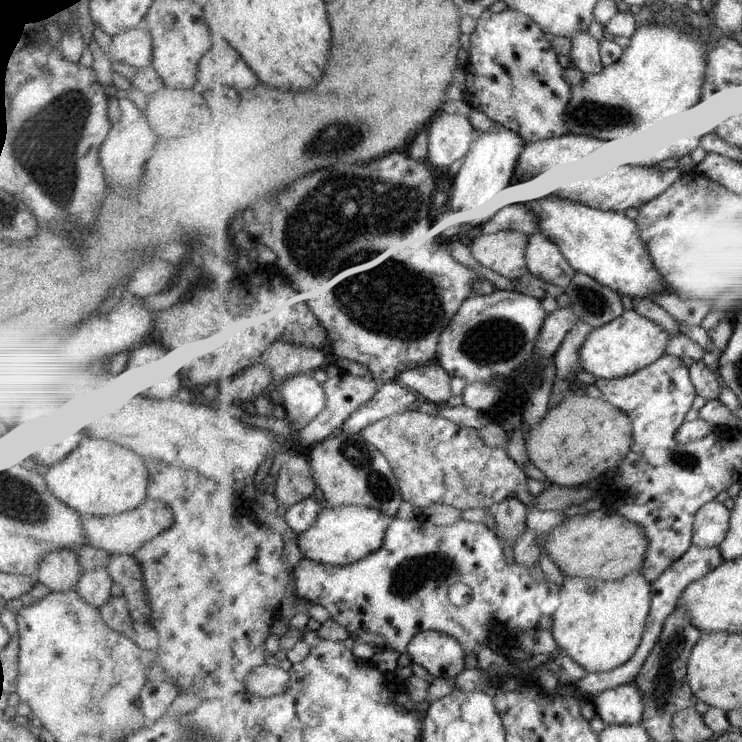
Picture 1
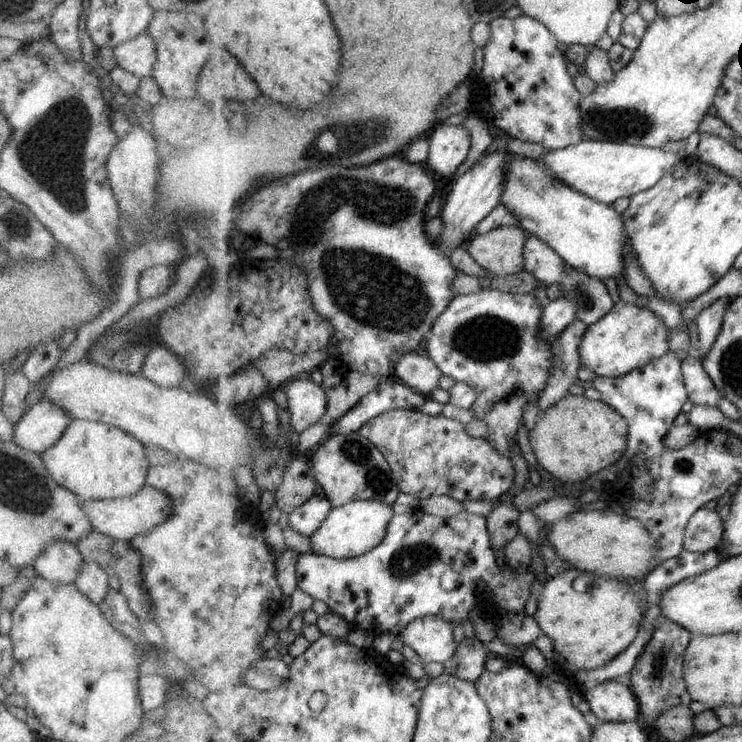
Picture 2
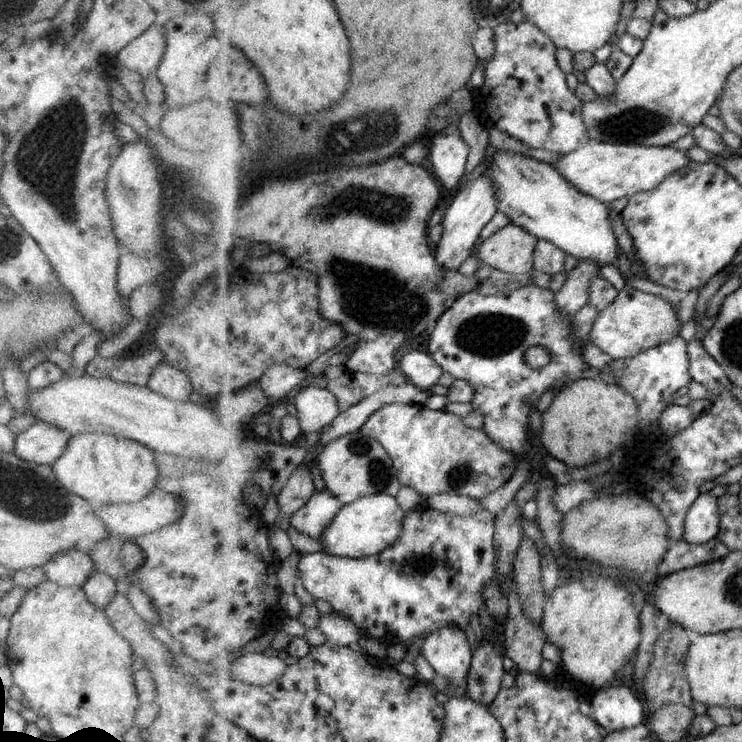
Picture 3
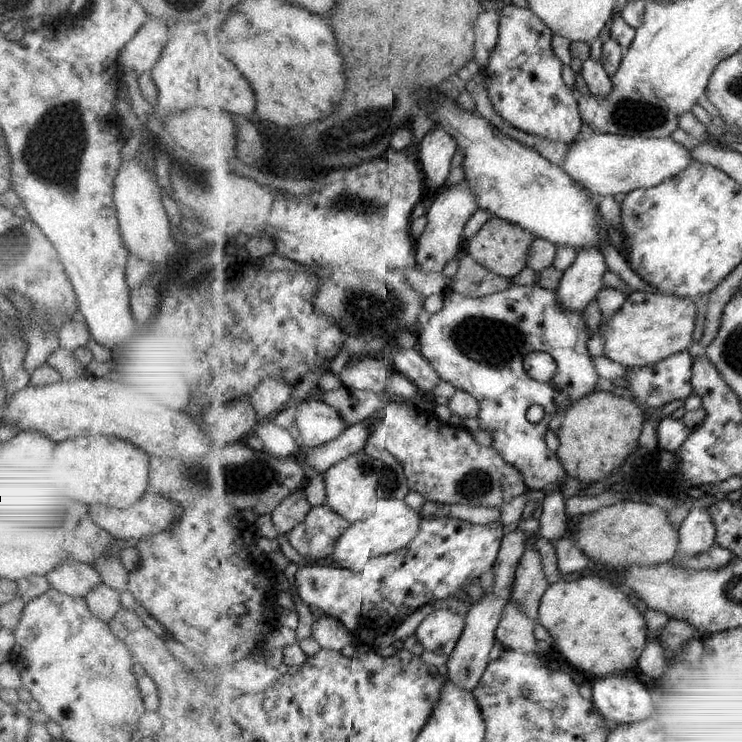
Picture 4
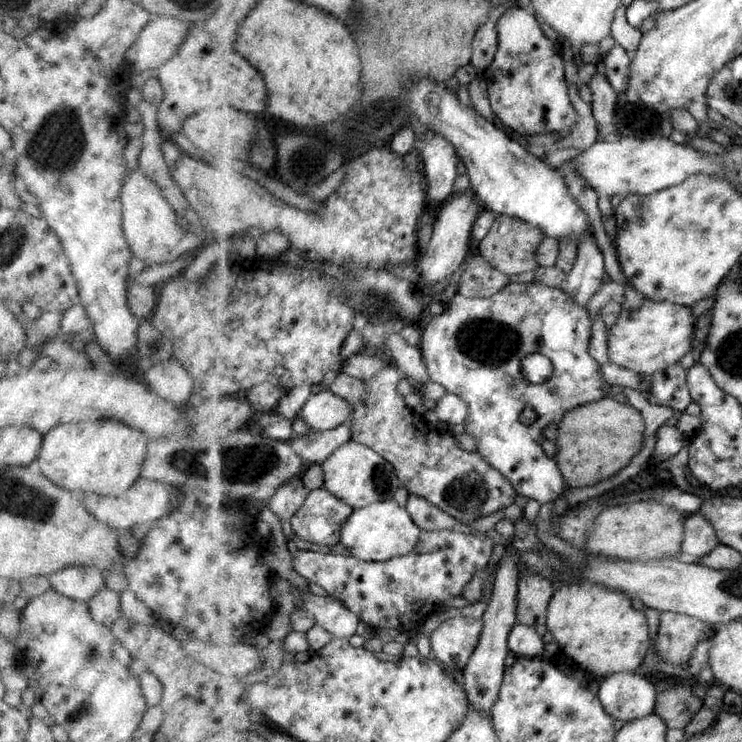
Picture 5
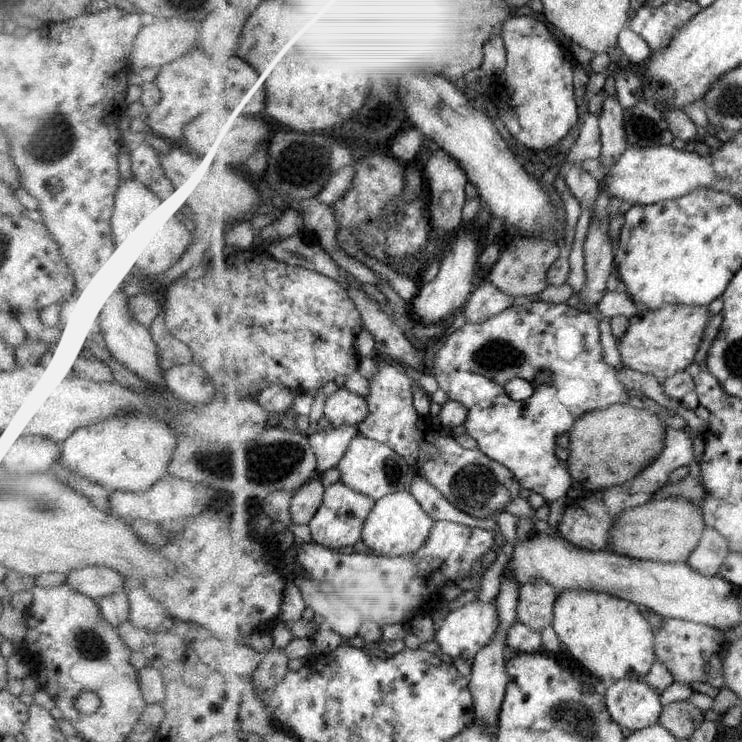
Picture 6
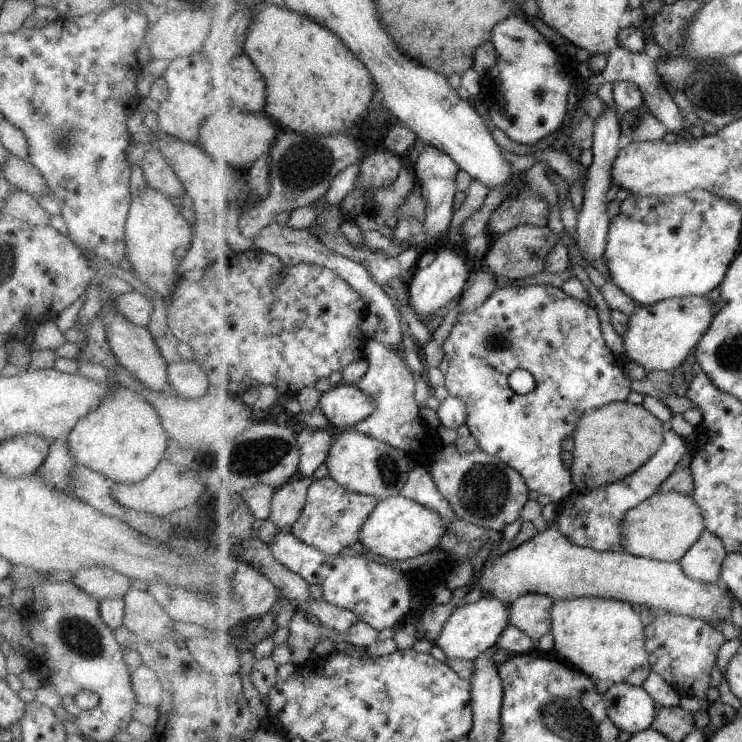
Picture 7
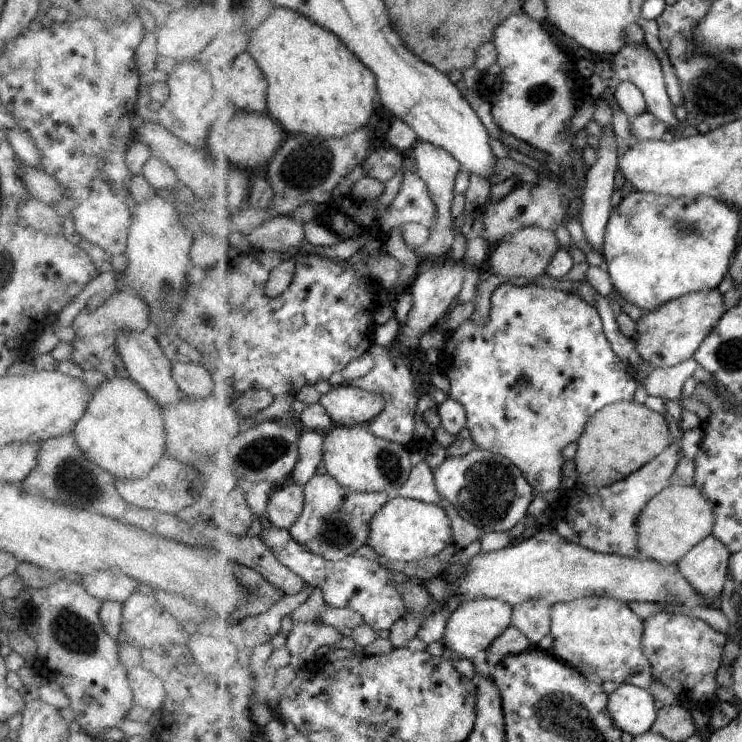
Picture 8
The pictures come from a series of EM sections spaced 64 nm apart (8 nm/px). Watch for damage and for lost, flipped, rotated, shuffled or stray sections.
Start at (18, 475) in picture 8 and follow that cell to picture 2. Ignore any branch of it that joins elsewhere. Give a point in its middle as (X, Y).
(38, 429)

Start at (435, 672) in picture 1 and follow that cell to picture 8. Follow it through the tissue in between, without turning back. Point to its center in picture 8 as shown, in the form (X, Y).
(475, 626)

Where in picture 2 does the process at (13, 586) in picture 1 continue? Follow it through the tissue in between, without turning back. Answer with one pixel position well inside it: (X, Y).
(0, 573)

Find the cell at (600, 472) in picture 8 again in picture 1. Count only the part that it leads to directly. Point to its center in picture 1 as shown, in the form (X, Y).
(586, 436)

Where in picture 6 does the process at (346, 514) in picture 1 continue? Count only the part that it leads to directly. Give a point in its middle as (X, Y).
(398, 524)

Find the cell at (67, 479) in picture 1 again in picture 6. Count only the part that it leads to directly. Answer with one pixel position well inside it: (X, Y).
(126, 453)

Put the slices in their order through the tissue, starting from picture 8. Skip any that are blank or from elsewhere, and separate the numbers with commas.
8, 7, 6, 5, 4, 3, 2, 1

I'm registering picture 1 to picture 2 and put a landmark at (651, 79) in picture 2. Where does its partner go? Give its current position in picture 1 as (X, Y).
(640, 74)

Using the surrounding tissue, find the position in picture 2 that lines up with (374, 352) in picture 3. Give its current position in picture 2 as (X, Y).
(369, 350)

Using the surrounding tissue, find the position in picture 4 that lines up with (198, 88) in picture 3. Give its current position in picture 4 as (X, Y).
(190, 93)

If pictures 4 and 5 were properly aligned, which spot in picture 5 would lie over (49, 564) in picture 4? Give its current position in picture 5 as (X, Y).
(43, 562)

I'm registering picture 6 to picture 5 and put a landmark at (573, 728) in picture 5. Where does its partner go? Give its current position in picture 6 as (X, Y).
(577, 731)

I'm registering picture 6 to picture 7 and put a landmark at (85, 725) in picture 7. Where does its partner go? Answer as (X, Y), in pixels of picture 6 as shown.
(87, 727)

